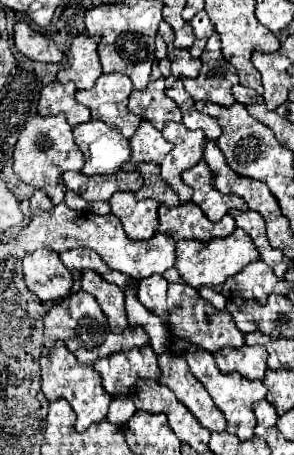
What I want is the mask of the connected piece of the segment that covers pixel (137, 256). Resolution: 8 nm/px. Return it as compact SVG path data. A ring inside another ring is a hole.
M36 191L30 199L30 223L20 231L16 243L24 251L36 251L40 247L50 251L68 251L74 247L88 247L94 249L110 269L122 271L132 275L134 279L150 277L152 273L164 273L166 269L174 267L176 261L176 241L168 235L156 233L148 241L130 241L122 229L122 223L116 215L96 215L90 209L74 211L66 203L52 205L44 191Z

